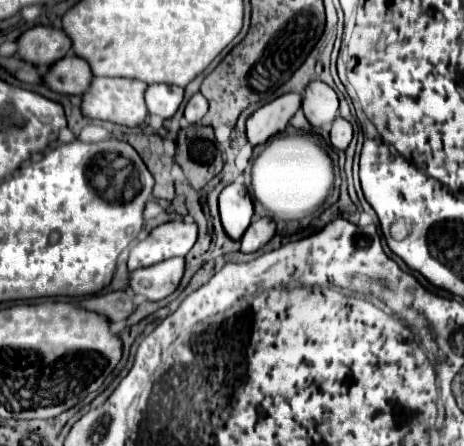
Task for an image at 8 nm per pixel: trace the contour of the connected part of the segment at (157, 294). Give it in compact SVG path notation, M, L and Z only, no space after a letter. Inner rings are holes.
M166 260L166 264L156 264L154 268L140 268L130 272L130 290L152 302L170 296L184 272L184 260Z

